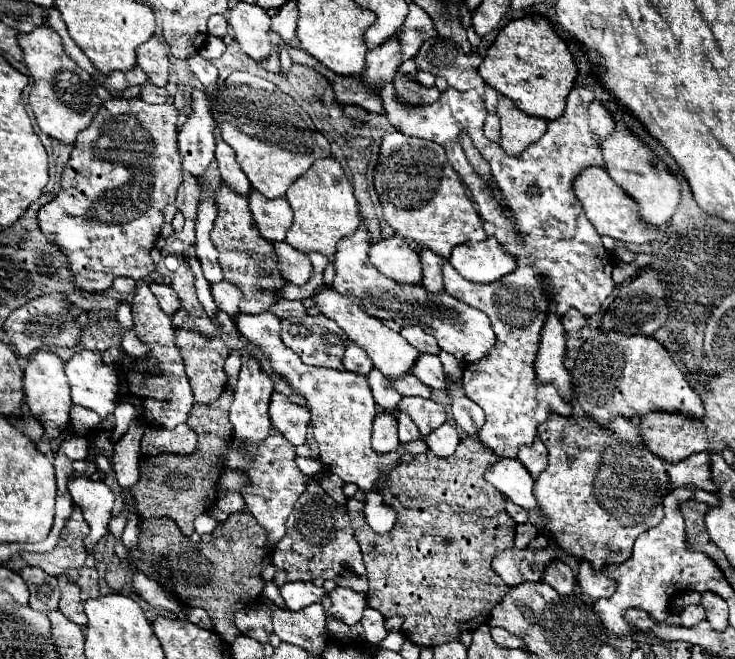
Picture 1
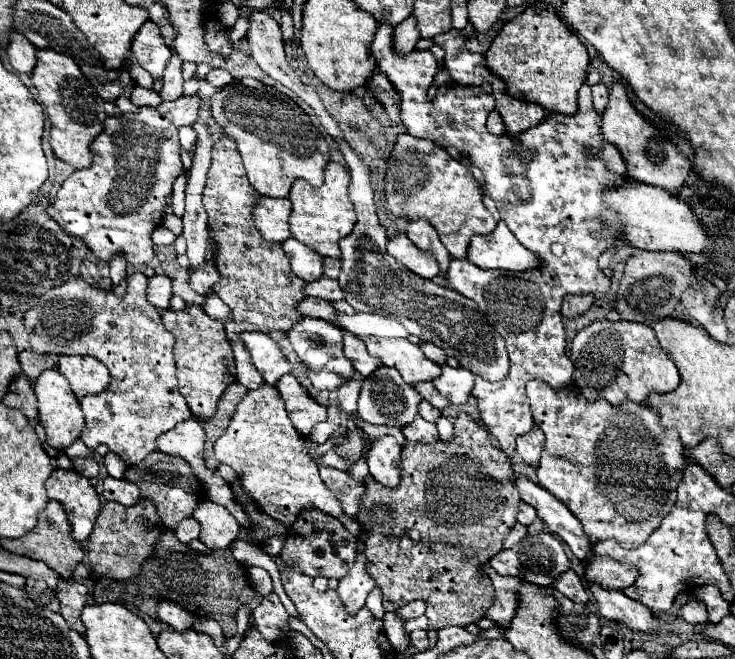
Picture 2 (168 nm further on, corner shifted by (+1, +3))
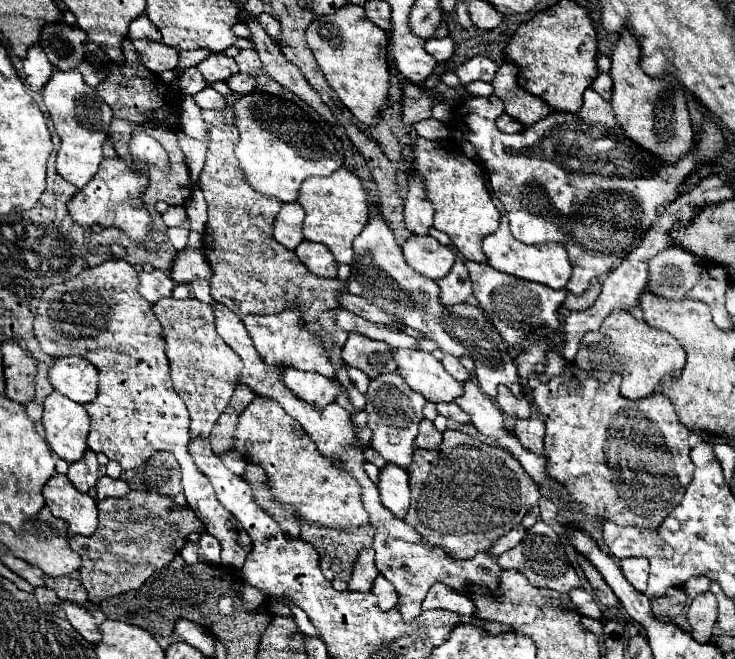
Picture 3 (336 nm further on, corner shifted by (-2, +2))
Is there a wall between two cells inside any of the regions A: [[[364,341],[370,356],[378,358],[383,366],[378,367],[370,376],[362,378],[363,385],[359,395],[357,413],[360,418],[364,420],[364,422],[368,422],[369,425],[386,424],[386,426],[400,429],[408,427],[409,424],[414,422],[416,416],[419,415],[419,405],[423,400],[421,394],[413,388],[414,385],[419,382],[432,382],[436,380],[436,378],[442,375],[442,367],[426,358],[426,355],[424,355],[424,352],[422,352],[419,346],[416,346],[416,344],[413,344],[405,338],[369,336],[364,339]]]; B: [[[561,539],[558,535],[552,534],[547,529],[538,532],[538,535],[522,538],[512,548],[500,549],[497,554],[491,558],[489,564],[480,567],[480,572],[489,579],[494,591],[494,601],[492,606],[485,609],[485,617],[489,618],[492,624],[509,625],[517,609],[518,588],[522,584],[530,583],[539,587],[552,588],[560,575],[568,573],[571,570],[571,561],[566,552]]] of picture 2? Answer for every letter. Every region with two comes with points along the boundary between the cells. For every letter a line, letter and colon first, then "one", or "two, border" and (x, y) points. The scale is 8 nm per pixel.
A: two, border (383, 366), (392, 366), (412, 387)
B: two, border (488, 565), (501, 575), (516, 576), (525, 582)

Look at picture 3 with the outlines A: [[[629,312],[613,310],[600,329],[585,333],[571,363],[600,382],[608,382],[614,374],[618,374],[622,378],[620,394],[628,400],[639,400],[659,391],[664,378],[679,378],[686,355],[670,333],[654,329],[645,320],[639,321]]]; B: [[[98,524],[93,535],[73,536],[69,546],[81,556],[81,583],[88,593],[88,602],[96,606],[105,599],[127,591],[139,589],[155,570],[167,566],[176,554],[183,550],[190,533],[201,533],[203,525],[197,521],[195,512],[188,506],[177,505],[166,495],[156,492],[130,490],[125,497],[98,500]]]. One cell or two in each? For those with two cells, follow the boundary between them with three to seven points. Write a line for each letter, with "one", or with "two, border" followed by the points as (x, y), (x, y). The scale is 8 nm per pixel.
A: one
B: one

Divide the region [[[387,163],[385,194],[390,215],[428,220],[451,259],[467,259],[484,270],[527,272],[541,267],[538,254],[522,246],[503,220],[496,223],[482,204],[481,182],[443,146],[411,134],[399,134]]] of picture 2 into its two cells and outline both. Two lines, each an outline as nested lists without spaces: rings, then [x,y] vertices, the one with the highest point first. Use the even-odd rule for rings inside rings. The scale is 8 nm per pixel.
[[[399,134],[387,163],[385,194],[390,215],[428,220],[451,259],[467,259],[472,237],[489,234],[496,228],[494,216],[482,204],[481,182],[443,146],[411,134]]]
[[[503,220],[489,234],[472,237],[467,260],[484,270],[527,272],[541,267],[538,254],[522,246]]]

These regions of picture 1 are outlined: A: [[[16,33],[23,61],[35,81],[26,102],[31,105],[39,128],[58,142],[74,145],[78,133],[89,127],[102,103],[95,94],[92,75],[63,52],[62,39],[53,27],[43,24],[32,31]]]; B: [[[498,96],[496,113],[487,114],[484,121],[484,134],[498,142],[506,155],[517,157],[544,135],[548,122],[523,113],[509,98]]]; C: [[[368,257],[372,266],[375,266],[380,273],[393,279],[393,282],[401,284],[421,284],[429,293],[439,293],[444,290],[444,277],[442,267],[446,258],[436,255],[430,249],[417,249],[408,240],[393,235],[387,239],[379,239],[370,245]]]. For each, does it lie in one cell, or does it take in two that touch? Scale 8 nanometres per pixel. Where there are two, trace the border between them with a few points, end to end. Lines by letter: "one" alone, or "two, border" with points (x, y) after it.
A: one
B: two, border (496, 113), (499, 120), (498, 142)
C: two, border (419, 249), (421, 265), (420, 283)

